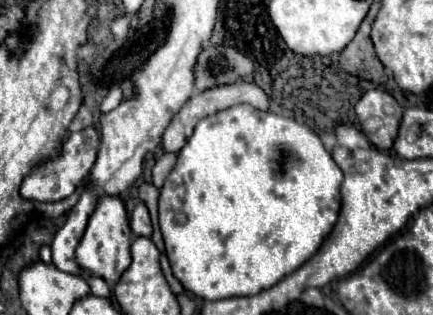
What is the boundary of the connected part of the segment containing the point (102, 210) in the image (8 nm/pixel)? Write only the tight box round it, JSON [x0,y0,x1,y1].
[75,195,131,285]

